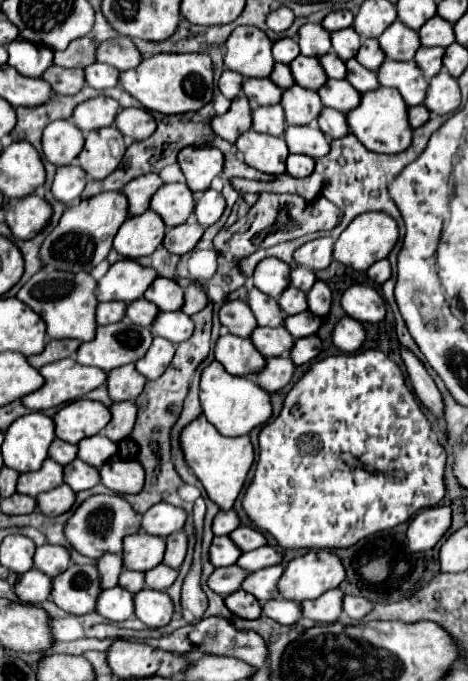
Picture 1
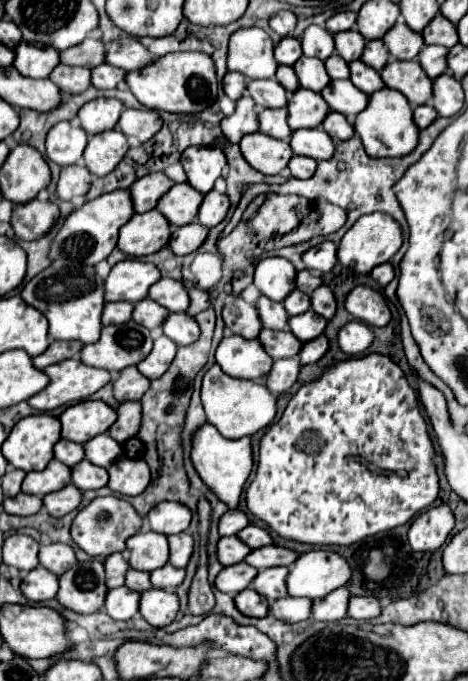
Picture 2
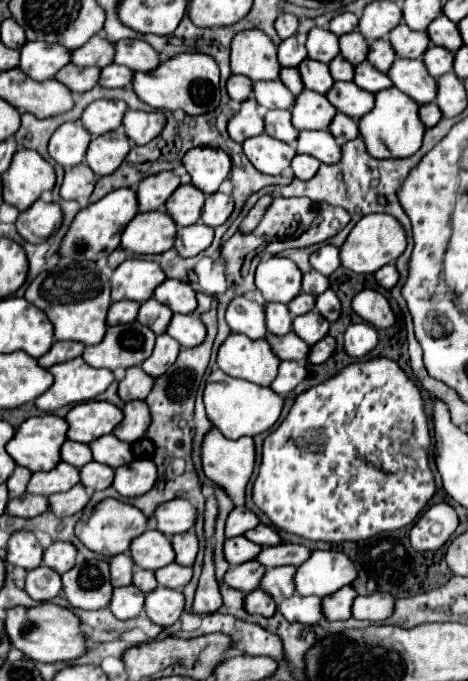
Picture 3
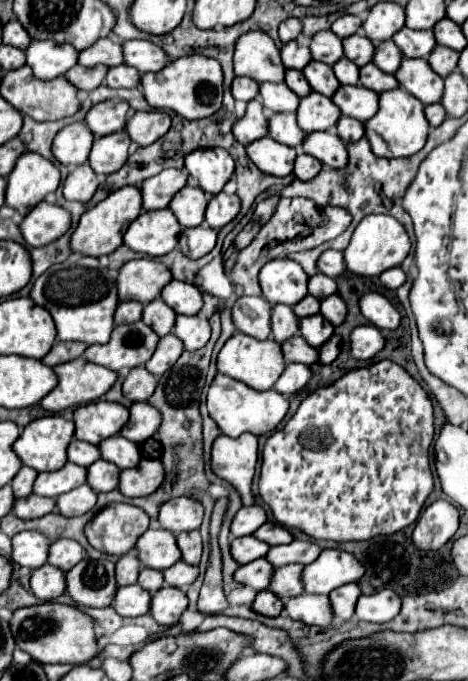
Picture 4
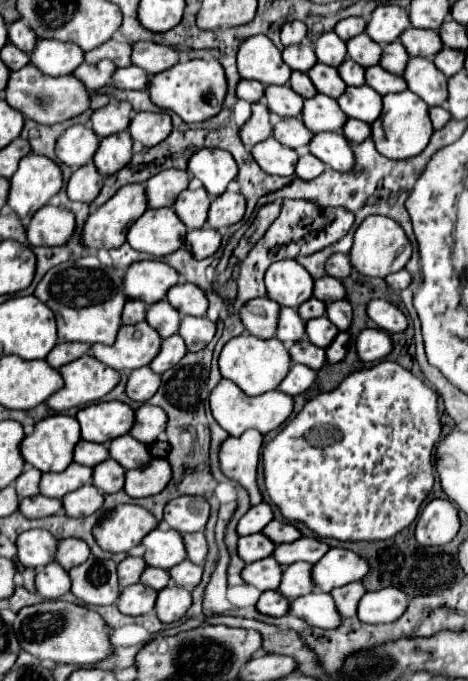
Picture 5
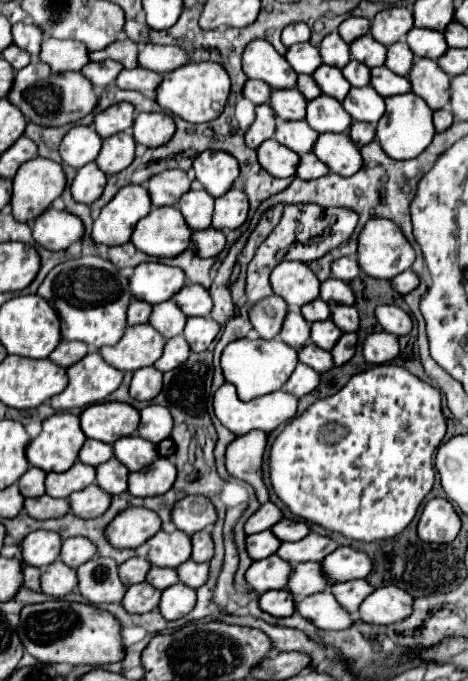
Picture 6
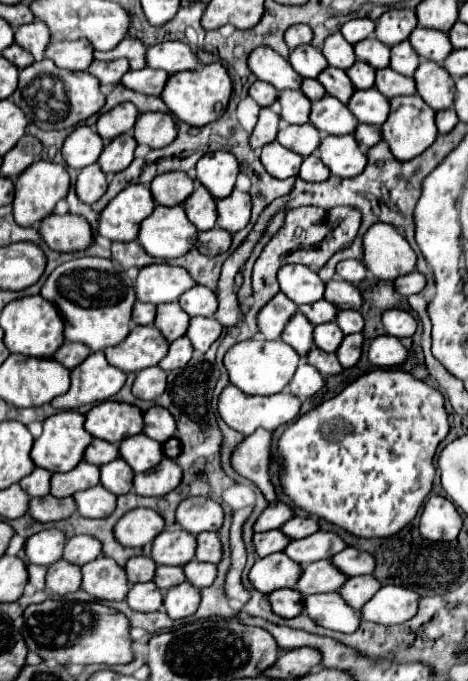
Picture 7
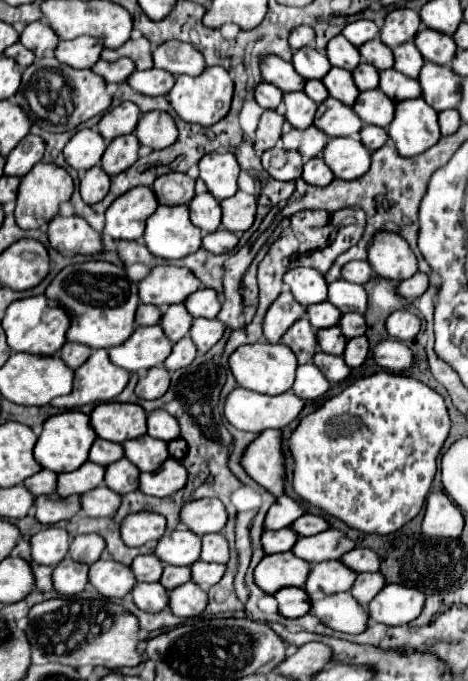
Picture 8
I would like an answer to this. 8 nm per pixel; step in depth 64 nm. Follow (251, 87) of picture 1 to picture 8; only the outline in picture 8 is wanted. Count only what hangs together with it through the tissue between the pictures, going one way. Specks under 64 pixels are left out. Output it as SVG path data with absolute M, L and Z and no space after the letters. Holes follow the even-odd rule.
M288 92L284 94L284 104L286 104L286 120L294 128L308 128L314 122L314 112L316 112L316 102L312 102L304 92Z

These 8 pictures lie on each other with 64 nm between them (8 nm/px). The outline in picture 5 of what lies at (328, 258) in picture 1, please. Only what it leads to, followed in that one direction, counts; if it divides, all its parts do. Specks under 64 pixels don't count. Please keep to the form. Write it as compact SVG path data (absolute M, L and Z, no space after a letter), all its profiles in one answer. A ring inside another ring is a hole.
M334 254L328 262L326 262L326 274L334 276L338 280L346 278L352 274L352 264L350 258L346 254Z

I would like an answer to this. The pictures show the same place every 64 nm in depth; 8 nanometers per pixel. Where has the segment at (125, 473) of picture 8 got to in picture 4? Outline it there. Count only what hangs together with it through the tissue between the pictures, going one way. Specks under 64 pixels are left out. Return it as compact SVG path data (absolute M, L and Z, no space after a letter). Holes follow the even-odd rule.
M98 460L88 468L88 484L96 492L112 492L118 488L120 468L108 460Z

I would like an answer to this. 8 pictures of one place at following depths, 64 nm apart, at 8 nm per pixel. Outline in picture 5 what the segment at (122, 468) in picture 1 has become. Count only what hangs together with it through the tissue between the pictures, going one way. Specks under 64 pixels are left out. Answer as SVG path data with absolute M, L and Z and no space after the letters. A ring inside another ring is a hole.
M154 458L144 468L126 472L124 492L132 498L154 496L166 488L166 482L170 482L170 476L172 476L172 468L168 460Z

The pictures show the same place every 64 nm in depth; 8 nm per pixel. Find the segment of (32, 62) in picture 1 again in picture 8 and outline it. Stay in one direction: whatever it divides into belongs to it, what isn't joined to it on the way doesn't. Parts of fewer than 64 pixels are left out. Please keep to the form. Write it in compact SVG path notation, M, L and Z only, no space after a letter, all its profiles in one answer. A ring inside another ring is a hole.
M82 36L74 40L62 40L54 52L60 64L68 64L72 68L92 68L100 60L100 52L104 50L102 40L94 36Z

